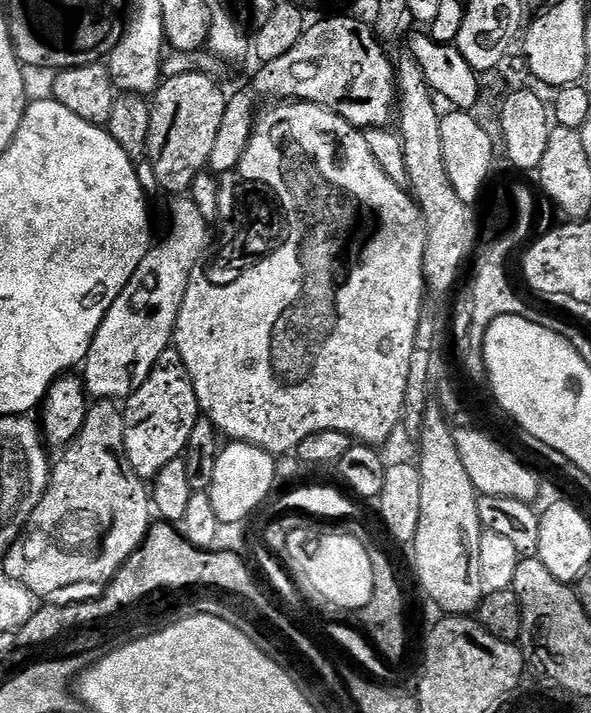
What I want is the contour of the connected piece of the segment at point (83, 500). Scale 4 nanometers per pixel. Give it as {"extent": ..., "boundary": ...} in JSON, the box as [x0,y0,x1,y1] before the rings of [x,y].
{"extent":[2,400,154,596],"boundary":[[[100,400],[89,407],[88,418],[76,443],[63,449],[61,456],[64,457],[57,464],[55,461],[48,490],[32,515],[30,531],[2,557],[2,570],[29,588],[33,596],[56,596],[79,584],[107,585],[146,538],[154,520],[154,509],[145,481],[137,476],[134,466],[130,466],[130,458],[126,458],[125,438],[123,407],[111,400]]]}

